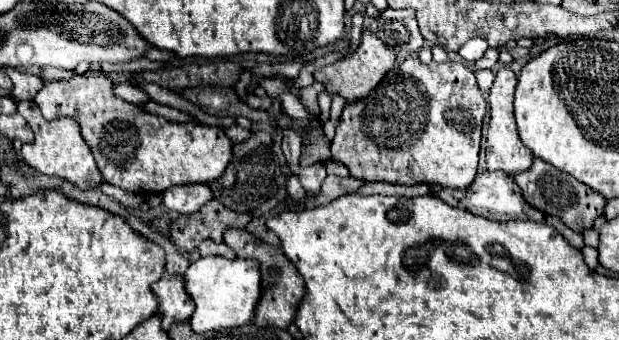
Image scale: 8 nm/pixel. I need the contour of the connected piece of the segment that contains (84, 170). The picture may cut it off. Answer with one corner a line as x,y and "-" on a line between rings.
18,102
18,112
26,118
28,126
34,130
34,142
22,144
22,150
20,150
20,156
28,166
32,166
34,170
38,170
42,174
64,178
64,180
76,184
80,190
96,188
102,182
102,176
98,174
98,168
94,162
94,156
80,134
78,122
74,122
70,118
44,120
40,110
32,102

